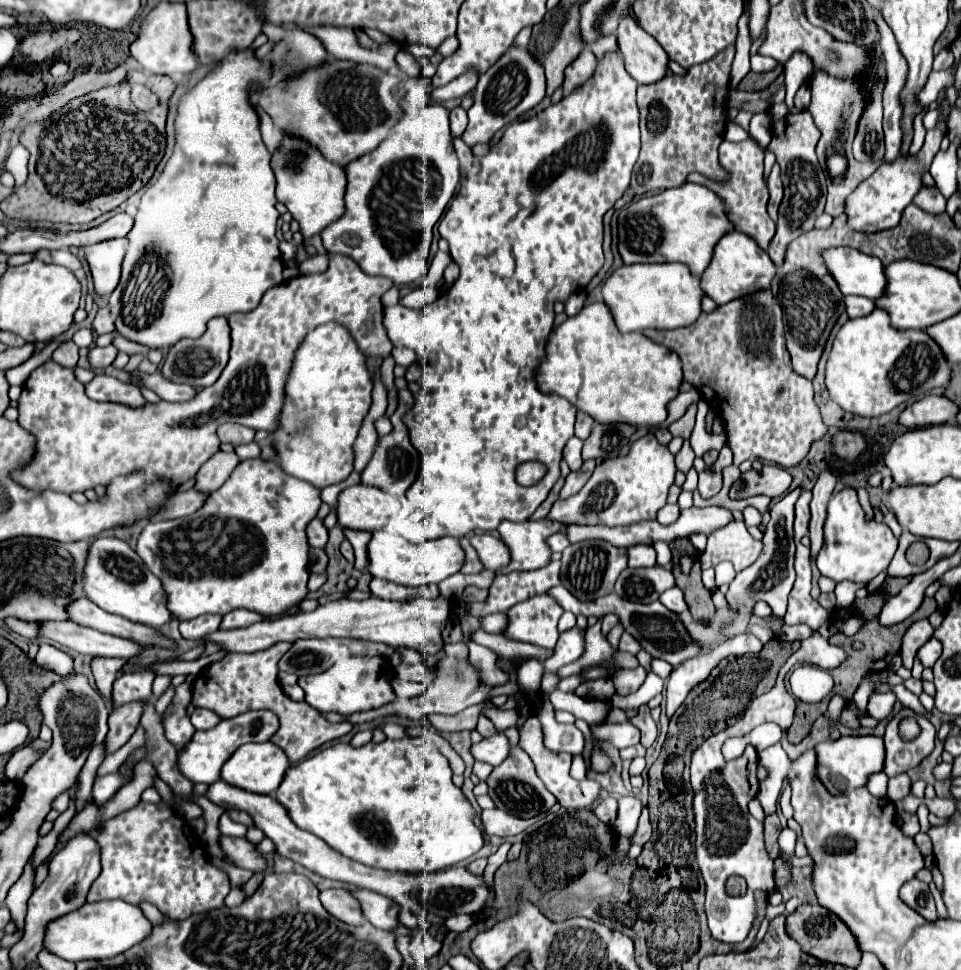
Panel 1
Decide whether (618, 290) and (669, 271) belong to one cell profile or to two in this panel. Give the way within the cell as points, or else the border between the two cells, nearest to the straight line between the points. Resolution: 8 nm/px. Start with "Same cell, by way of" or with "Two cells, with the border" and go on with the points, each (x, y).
Same cell, by way of (643, 278)

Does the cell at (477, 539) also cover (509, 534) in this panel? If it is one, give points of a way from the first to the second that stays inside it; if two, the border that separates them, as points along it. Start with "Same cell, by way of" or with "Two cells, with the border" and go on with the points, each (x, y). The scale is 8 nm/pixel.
Two cells, with the border (495, 573), (500, 568), (507, 566), (510, 561), (510, 551), (496, 533)

